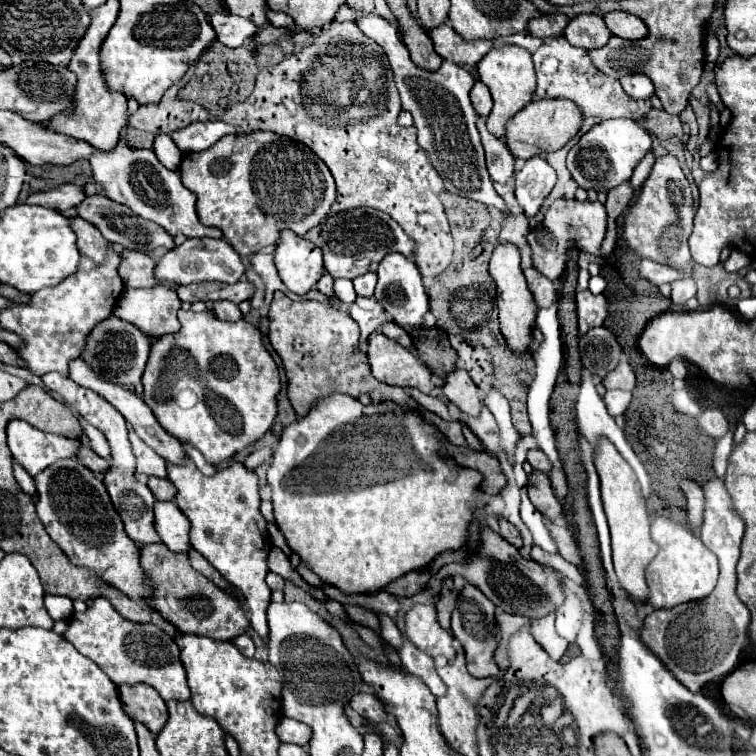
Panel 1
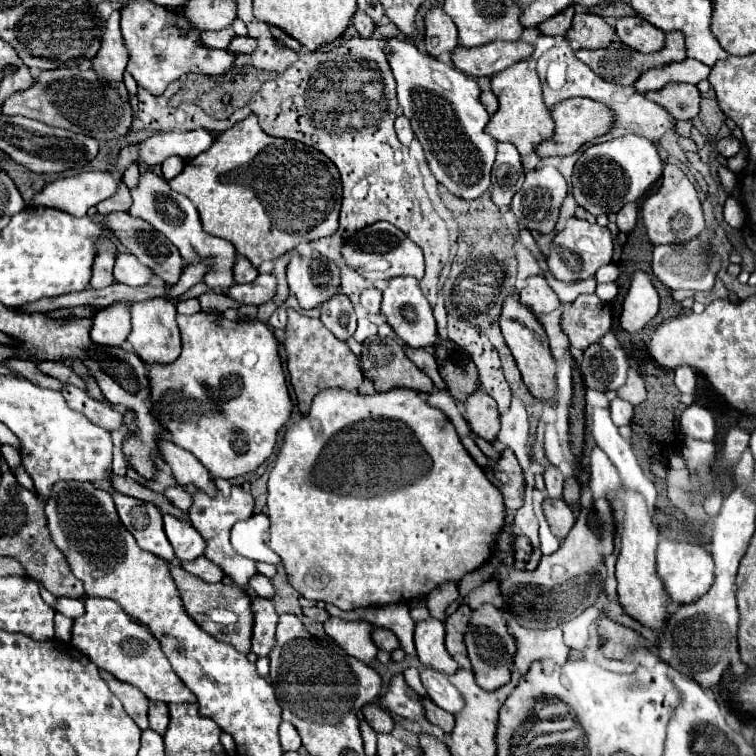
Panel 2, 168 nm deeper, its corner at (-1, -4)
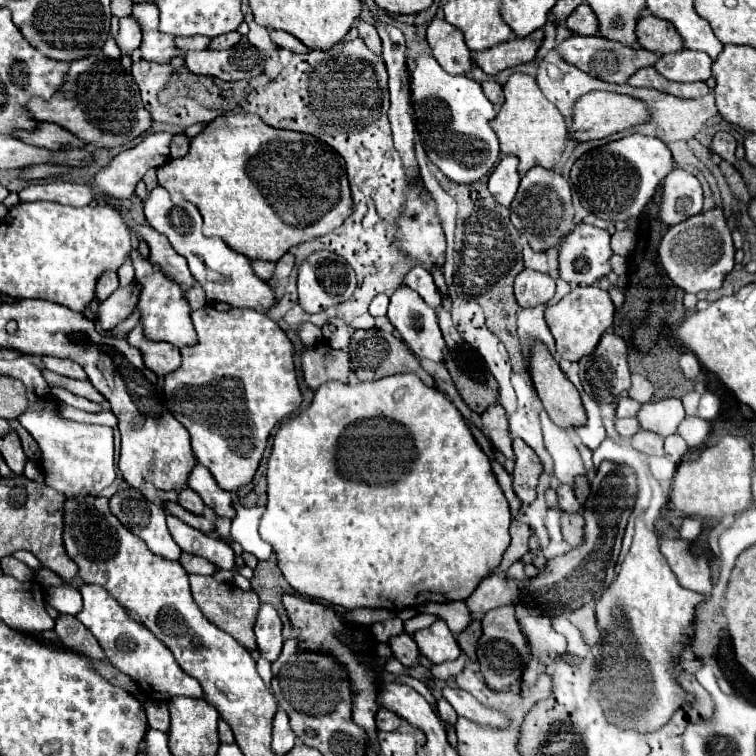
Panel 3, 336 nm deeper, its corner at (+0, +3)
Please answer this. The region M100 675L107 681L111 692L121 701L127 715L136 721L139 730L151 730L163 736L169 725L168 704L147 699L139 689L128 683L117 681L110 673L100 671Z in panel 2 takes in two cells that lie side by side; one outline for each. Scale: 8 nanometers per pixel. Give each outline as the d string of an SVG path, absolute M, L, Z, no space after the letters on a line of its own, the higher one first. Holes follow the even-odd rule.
M100 671L100 675L109 684L111 692L121 701L127 715L136 721L139 730L147 732L150 729L148 722L148 701L150 699L147 699L136 687L132 687L132 685L122 681L117 681L110 673Z
M148 701L149 728L163 736L169 725L168 704L159 701Z

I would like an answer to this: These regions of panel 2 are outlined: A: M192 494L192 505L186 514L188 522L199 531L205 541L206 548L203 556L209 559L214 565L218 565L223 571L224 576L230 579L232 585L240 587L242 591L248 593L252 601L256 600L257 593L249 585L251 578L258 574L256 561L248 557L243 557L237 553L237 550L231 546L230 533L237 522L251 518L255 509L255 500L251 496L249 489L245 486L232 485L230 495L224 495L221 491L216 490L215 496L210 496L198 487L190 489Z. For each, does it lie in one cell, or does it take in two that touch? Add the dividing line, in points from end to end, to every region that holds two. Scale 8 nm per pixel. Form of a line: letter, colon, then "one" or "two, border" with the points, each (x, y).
A: one

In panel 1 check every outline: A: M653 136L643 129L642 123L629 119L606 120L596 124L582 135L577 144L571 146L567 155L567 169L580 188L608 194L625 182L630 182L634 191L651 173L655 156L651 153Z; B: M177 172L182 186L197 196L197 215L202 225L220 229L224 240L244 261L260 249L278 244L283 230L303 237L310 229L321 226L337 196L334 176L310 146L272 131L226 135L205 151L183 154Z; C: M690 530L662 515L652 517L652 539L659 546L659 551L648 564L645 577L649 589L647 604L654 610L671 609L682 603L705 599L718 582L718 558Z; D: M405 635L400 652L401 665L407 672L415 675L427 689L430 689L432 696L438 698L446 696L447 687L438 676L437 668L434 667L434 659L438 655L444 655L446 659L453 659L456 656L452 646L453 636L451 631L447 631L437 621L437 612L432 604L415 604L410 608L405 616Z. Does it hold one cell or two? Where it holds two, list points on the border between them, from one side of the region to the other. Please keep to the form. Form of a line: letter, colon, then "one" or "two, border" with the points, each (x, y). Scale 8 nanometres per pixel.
A: two, border (650, 152), (641, 159), (628, 179), (629, 181)
B: one
C: one
D: two, border (405, 639), (408, 639), (422, 651), (433, 657)

